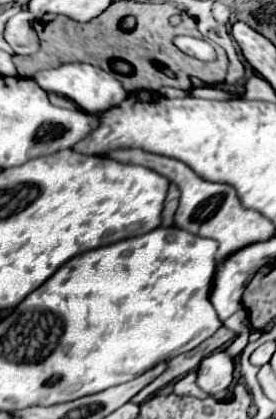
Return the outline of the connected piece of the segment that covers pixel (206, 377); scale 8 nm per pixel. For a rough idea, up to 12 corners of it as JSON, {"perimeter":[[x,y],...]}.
{"perimeter":[[227,352],[203,358],[197,386],[215,396],[233,382]]}

